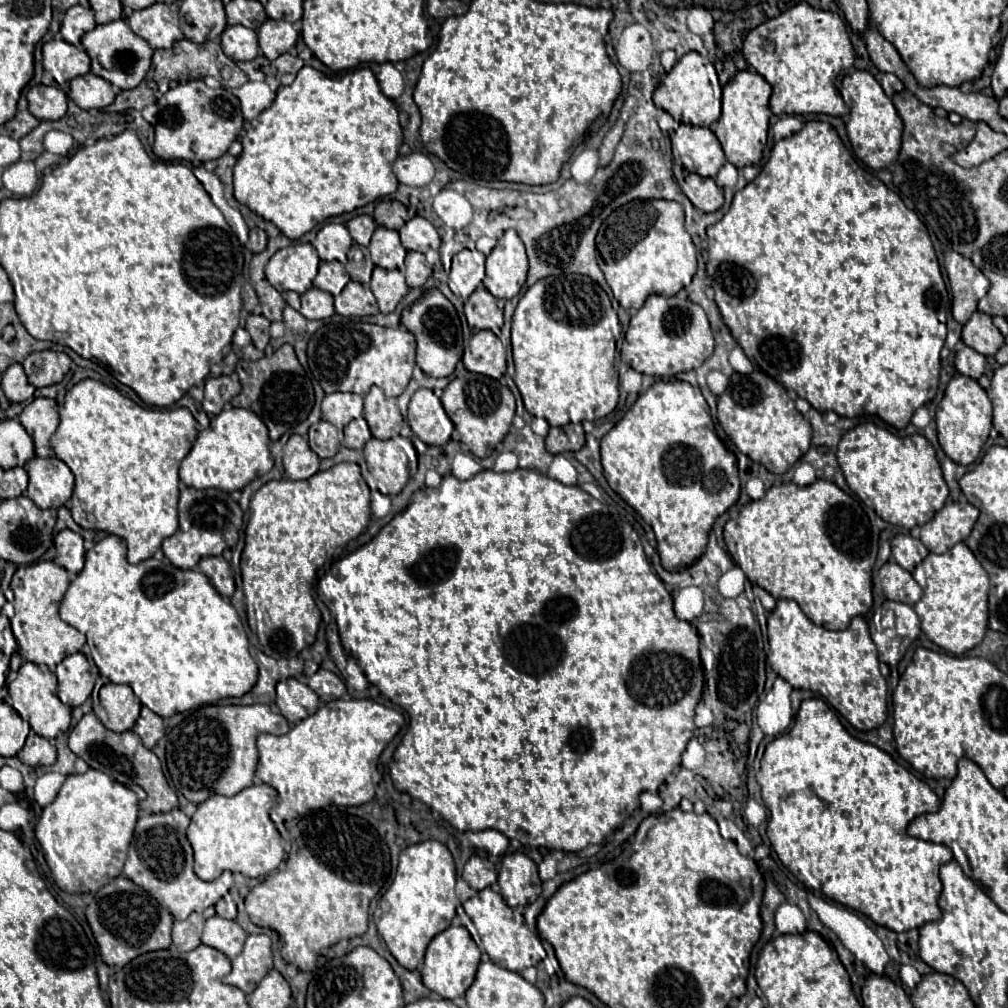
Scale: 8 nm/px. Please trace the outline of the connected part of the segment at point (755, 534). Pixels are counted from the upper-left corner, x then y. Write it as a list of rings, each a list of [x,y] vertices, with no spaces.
[[[818,479],[814,481],[812,485],[806,485],[806,487],[798,487],[796,483],[782,483],[782,485],[774,485],[766,491],[766,497],[758,499],[758,501],[750,501],[738,515],[736,521],[728,521],[726,527],[724,527],[724,541],[728,545],[728,551],[734,559],[734,563],[746,573],[746,577],[756,583],[758,587],[766,589],[774,599],[794,599],[800,609],[806,613],[806,617],[816,623],[816,625],[822,625],[822,627],[828,627],[828,629],[846,629],[852,621],[852,617],[856,615],[864,615],[870,607],[872,607],[872,567],[874,567],[874,561],[876,561],[876,553],[878,553],[878,535],[870,531],[870,521],[868,521],[868,515],[866,511],[862,509],[862,505],[848,495],[844,493],[842,489],[838,489],[838,531],[836,531],[836,519],[832,519],[832,511],[834,511],[834,493],[836,493],[836,485],[832,481],[826,481],[826,479]]]

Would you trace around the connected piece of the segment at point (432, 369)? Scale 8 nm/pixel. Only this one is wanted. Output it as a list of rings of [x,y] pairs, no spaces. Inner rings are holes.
[[[430,289],[402,311],[402,325],[416,337],[418,367],[430,377],[448,377],[462,359],[462,327],[454,305],[438,289]]]

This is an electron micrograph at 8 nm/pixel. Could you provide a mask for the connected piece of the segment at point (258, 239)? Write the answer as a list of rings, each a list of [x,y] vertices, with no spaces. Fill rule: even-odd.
[[[252,229],[250,231],[250,241],[246,245],[250,251],[258,253],[258,251],[264,251],[266,249],[266,233],[262,229]]]

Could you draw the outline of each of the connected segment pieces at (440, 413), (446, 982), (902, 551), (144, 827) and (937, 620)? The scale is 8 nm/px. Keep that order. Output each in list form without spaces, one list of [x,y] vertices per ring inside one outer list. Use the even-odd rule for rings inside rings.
[[[418,389],[408,405],[407,422],[426,445],[446,445],[454,431],[440,399],[430,389]]]
[[[450,925],[446,931],[438,933],[426,949],[424,967],[422,967],[422,983],[444,999],[464,997],[466,989],[472,985],[476,977],[478,963],[480,963],[480,949],[470,937],[468,929],[462,925]]]
[[[900,533],[892,539],[892,557],[906,571],[912,571],[926,555],[928,549],[922,545],[922,541],[910,537],[908,533]]]
[[[180,809],[158,815],[140,815],[128,859],[124,863],[124,875],[154,895],[154,899],[158,899],[158,903],[162,903],[162,907],[166,907],[176,919],[186,919],[194,911],[202,913],[232,887],[232,875],[228,871],[210,883],[194,875],[192,847],[186,839],[188,823],[190,819]]]
[[[956,543],[948,553],[942,553],[942,555],[930,553],[914,569],[912,575],[923,589],[922,599],[914,605],[914,611],[918,613],[918,617],[922,621],[922,631],[926,633],[926,637],[930,641],[934,641],[938,647],[942,647],[954,655],[962,655],[962,653],[970,651],[972,647],[976,647],[984,639],[986,629],[988,629],[988,587],[990,587],[990,581],[988,581],[988,573],[978,563],[978,559],[968,549],[968,545]]]

